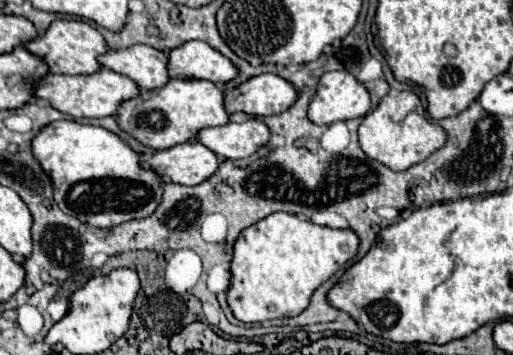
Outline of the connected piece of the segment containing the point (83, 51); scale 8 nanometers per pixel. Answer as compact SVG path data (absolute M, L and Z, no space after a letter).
M56 20L38 40L26 44L24 48L40 56L54 74L94 74L102 68L98 56L110 50L104 36L84 20Z

